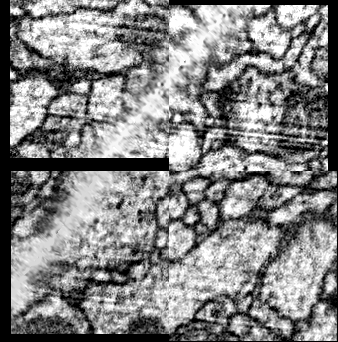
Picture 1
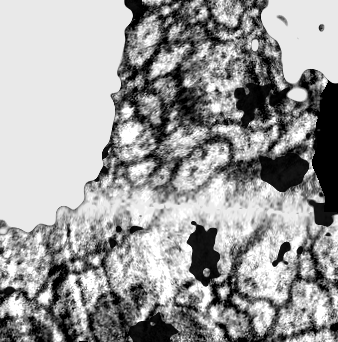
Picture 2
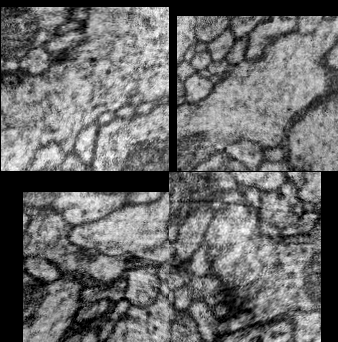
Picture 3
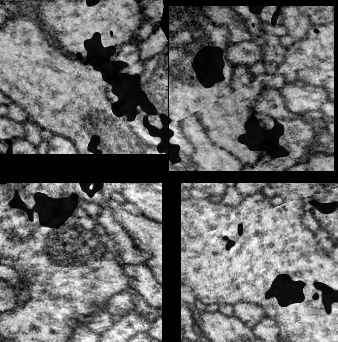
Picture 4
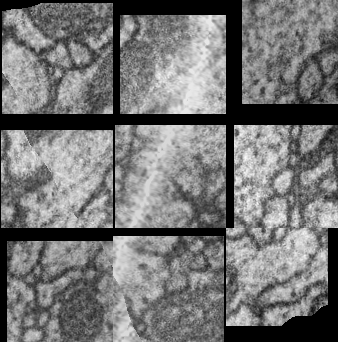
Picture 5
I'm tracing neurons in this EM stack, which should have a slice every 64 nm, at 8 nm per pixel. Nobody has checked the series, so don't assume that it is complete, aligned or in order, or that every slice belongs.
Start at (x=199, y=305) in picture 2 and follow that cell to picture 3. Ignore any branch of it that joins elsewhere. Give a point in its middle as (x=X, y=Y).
(x=249, y=153)

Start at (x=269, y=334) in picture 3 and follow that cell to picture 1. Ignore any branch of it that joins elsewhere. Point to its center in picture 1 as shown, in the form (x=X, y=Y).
(x=243, y=197)

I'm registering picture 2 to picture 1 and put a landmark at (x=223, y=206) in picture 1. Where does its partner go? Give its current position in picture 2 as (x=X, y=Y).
(x=172, y=187)

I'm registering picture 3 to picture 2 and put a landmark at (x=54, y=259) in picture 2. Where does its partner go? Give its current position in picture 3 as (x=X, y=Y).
(x=94, y=109)

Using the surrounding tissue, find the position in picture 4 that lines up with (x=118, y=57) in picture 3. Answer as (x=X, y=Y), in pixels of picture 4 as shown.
(x=260, y=258)

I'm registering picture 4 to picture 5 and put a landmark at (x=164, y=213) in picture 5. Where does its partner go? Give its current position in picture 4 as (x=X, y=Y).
(x=295, y=10)

